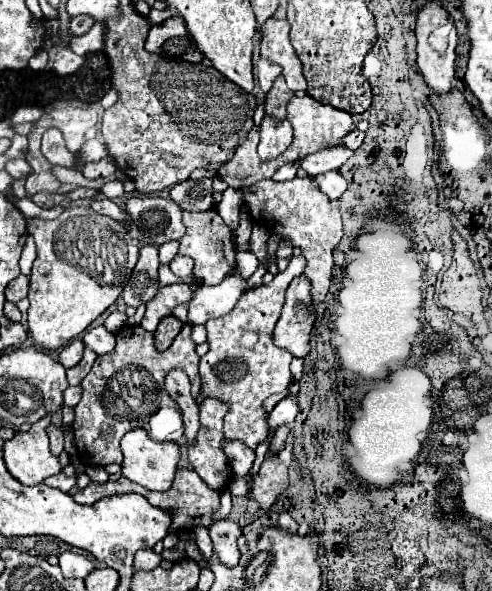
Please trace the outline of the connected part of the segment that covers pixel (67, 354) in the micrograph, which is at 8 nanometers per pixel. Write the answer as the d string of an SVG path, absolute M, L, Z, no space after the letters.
M76 338L76 340L72 340L70 344L66 344L66 346L60 350L58 360L64 364L64 368L72 368L74 364L80 362L82 350L84 350L84 344L82 344L80 338Z

